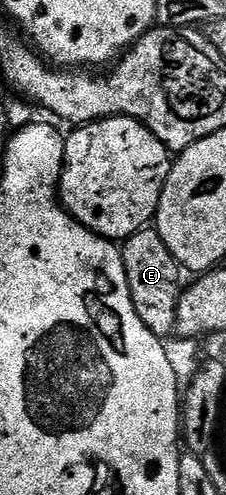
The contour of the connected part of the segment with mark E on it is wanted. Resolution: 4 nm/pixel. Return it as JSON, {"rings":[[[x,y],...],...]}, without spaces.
{"rings":[[[144,229],[133,233],[122,241],[121,250],[125,277],[129,281],[129,293],[133,297],[133,309],[137,309],[137,317],[141,317],[141,321],[145,321],[145,325],[154,335],[167,337],[167,334],[175,331],[177,305],[181,294],[181,282],[179,283],[181,268],[178,261],[173,257],[173,253],[169,253],[169,245],[165,245],[165,241],[155,229]]]}

